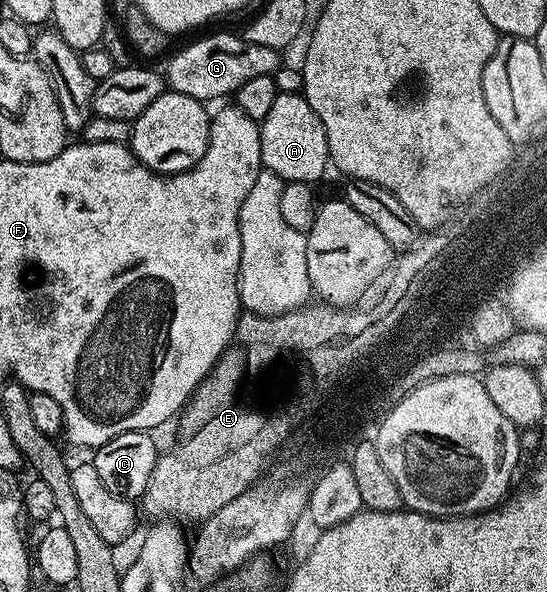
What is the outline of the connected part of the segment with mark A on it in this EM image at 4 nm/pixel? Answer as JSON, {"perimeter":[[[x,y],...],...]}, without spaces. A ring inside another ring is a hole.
{"perimeter":[[[280,92],[276,96],[276,104],[272,104],[268,116],[264,116],[260,123],[260,152],[263,167],[271,170],[283,183],[317,183],[317,178],[325,172],[326,166],[328,170],[331,165],[324,124],[320,124],[320,116],[312,112],[312,104],[308,104],[306,97],[298,92]]]}

